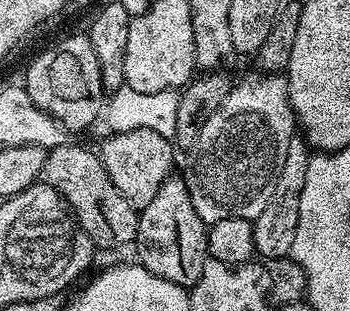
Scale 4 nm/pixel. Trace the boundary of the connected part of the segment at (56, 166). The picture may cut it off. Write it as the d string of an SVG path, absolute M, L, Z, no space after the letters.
M71 143L55 145L48 150L42 181L57 189L72 204L72 214L78 219L82 231L90 235L97 250L120 249L123 245L131 246L135 242L139 212L111 182L106 167L95 152L91 153L90 150Z

